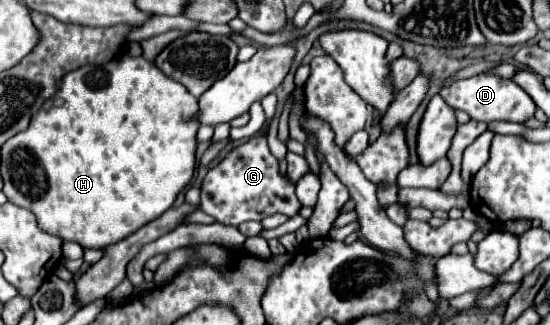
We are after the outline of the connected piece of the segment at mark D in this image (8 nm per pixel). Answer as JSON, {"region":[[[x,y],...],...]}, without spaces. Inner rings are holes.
{"region":[[[474,75],[462,81],[454,81],[450,87],[444,87],[440,91],[440,97],[454,109],[462,109],[466,111],[472,119],[476,121],[514,121],[514,123],[522,123],[526,119],[530,119],[534,115],[534,101],[530,99],[530,95],[526,95],[526,91],[522,87],[518,87],[516,83],[512,83],[512,79],[502,79],[498,75]]]}

